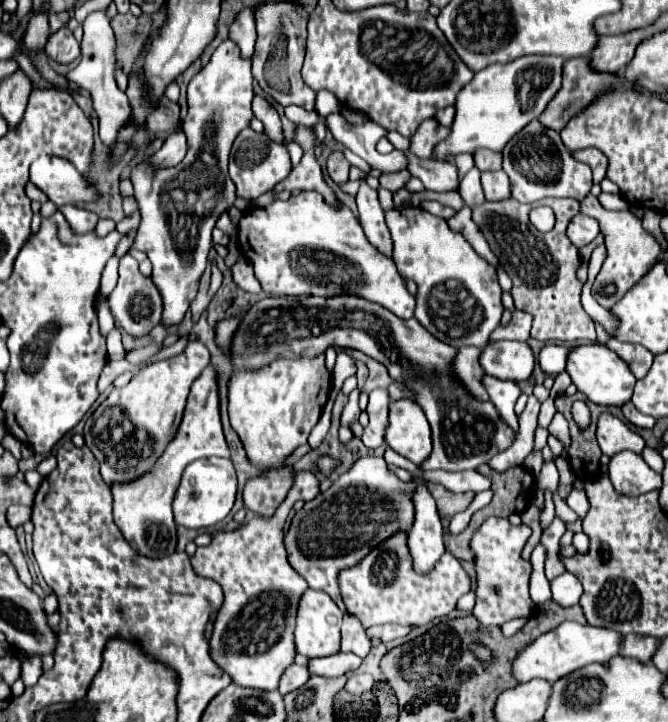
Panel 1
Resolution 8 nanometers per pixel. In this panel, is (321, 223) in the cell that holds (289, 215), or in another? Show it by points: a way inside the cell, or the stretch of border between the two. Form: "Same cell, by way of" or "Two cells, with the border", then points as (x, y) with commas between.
Same cell, by way of (305, 218)

